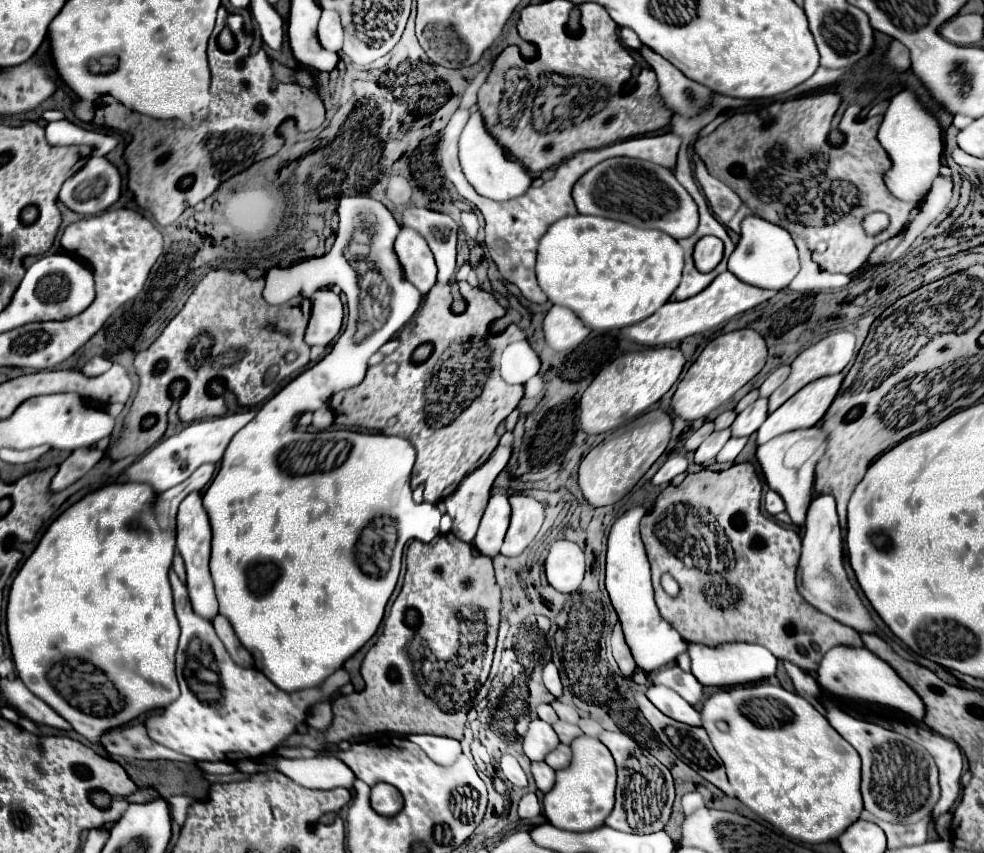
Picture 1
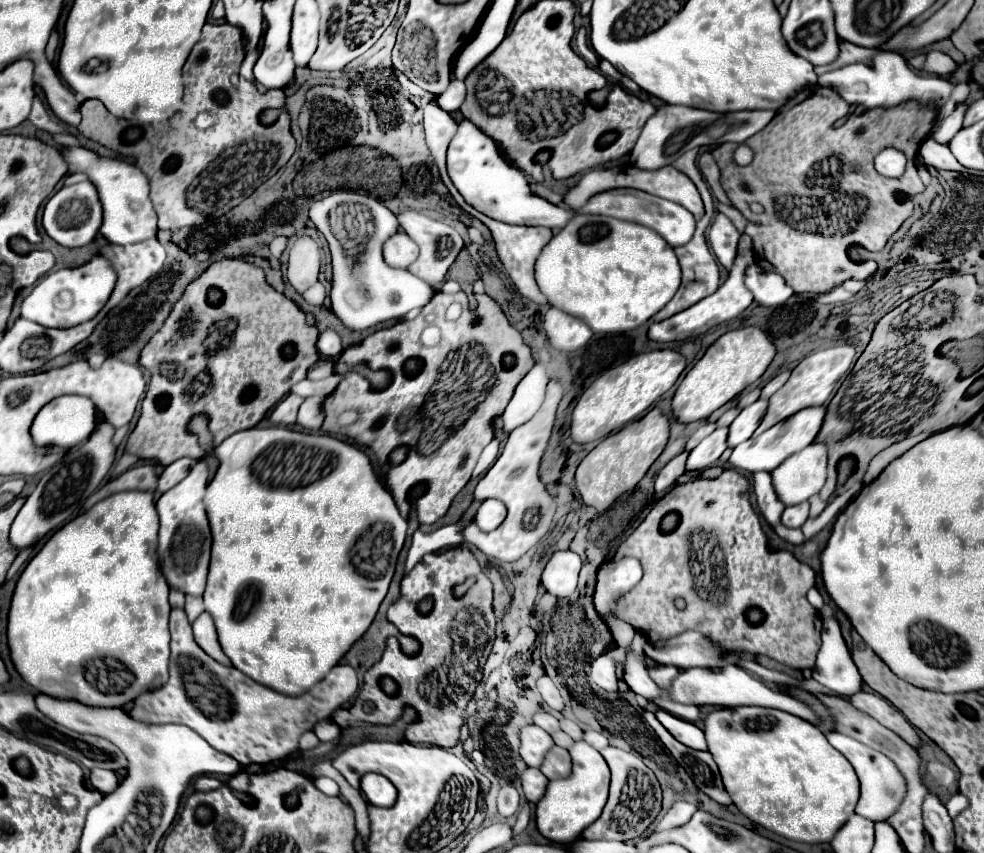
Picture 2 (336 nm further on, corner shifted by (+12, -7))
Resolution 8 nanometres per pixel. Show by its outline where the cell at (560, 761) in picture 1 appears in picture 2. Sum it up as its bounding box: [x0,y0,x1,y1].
[539,746,571,780]

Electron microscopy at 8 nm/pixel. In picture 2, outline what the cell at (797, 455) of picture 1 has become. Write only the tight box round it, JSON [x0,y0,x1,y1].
[773,442,827,506]

